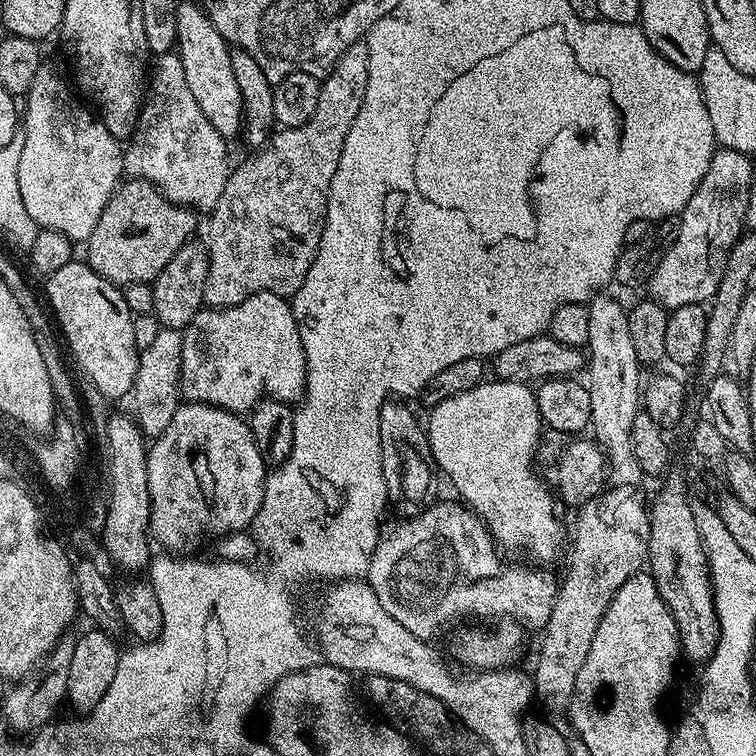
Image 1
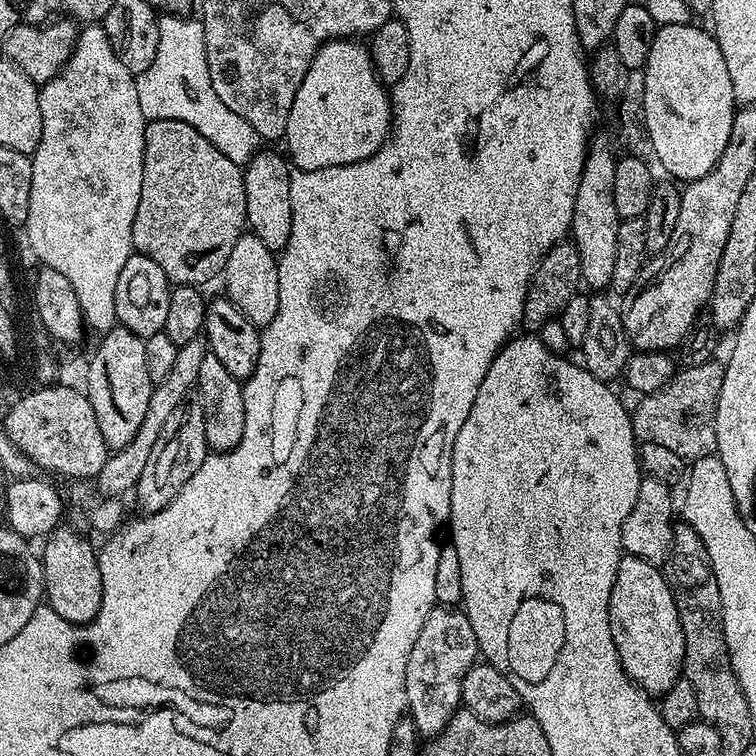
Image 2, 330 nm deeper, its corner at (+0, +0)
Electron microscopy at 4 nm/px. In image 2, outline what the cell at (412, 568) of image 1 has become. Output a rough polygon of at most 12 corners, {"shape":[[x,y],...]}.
{"shape":[[456,606],[426,618],[406,662],[407,711],[421,737],[461,707],[480,647]]}

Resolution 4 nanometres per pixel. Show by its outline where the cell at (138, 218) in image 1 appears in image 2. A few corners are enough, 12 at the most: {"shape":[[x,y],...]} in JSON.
{"shape":[[186,122],[145,123],[132,246],[173,285],[223,273],[241,165]]}

